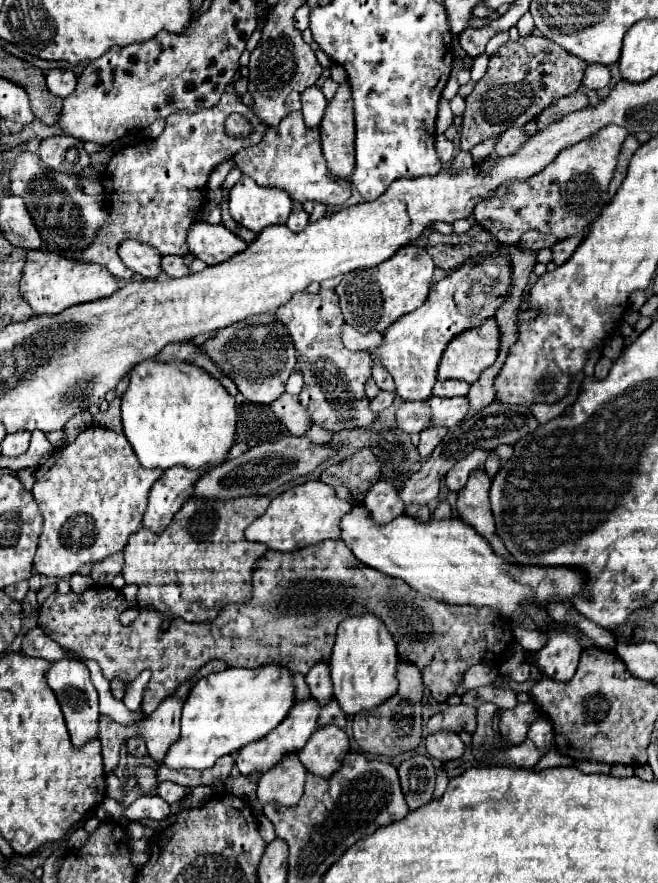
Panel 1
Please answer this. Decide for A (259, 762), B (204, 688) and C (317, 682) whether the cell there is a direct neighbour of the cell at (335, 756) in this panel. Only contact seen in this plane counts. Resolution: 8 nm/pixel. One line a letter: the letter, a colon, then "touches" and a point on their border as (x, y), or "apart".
A: touches (307, 739)
B: apart
C: apart

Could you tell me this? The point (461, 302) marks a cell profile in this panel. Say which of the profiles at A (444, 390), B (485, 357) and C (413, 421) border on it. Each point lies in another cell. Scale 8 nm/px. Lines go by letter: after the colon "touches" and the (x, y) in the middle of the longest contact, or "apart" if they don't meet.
A: touches (433, 387)
B: touches (452, 338)
C: touches (415, 401)

